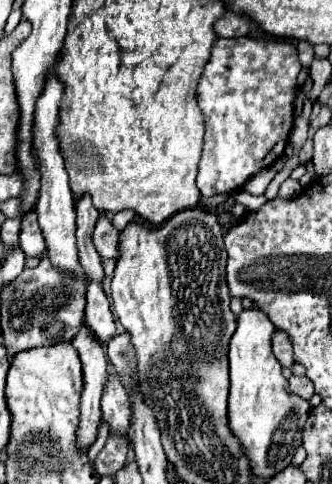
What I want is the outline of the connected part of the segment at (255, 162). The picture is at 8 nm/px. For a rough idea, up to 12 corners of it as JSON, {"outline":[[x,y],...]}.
{"outline":[[217,39],[197,101],[197,187],[241,189],[285,151],[289,41]]}

